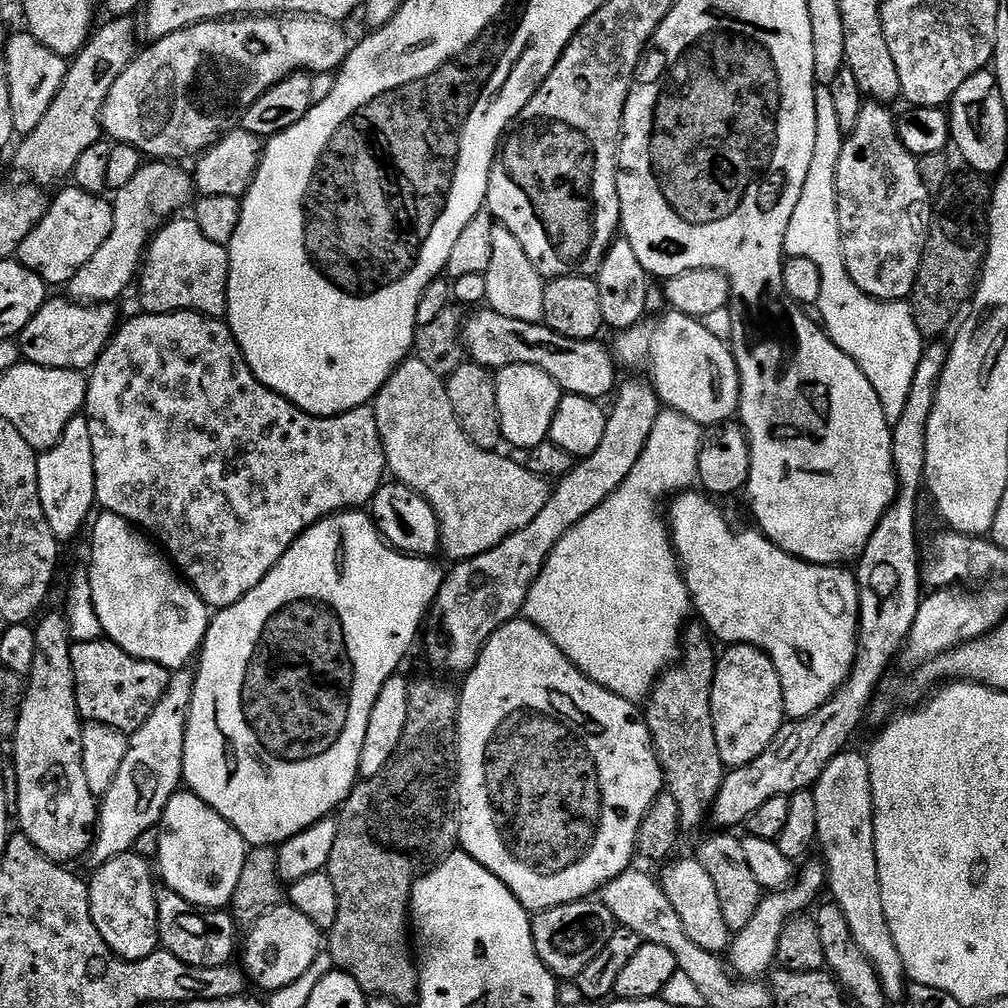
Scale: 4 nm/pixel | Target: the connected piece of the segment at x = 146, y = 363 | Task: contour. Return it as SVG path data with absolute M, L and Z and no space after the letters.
M167 312L166 314L139 314L133 320L128 320L119 325L116 329L116 335L105 348L104 353L98 358L98 362L90 370L87 377L88 393L84 399L83 415L88 417L88 425L90 426L90 438L94 446L94 474L96 475L96 502L97 505L105 512L113 512L118 514L124 520L129 520L135 527L143 530L163 551L166 553L169 561L178 569L181 576L192 585L194 591L197 592L208 605L209 609L219 610L228 608L231 604L237 604L242 597L250 594L250 590L254 590L254 586L258 586L258 582L262 582L262 578L266 578L266 574L275 564L282 558L282 554L286 554L286 550L290 550L292 543L302 535L310 526L314 526L319 520L324 520L328 516L335 516L337 512L347 512L349 510L360 510L365 506L371 505L372 498L379 490L381 484L386 480L386 469L388 463L384 457L384 447L382 446L382 438L378 434L378 422L376 421L376 409L372 406L355 408L349 412L344 412L341 416L312 416L309 412L303 412L302 409L294 407L286 398L282 398L276 392L269 390L261 380L252 371L247 362L244 361L244 355L240 352L238 342L232 337L232 330L228 327L223 319L215 316L203 316L201 312Z

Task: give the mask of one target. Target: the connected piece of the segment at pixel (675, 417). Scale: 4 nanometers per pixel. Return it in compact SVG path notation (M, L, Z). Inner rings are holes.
M661 411L654 430L650 430L646 450L634 462L626 482L556 543L524 603L523 619L538 626L583 676L633 702L643 701L660 673L677 659L682 633L690 620L688 612L690 616L693 611L692 596L676 559L662 508L660 512L660 500L667 501L697 483L701 435L701 425L682 413Z

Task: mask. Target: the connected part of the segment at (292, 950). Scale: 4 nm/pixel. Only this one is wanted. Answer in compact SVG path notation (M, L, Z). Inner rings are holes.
M281 906L273 908L271 912L258 918L256 924L247 929L248 937L242 940L242 956L244 952L244 962L242 968L246 973L249 981L260 988L265 988L265 993L271 994L276 992L282 986L290 986L290 982L295 982L305 970L310 970L314 958L322 951L322 929L314 926L310 918L304 917L300 911L294 910L291 906Z

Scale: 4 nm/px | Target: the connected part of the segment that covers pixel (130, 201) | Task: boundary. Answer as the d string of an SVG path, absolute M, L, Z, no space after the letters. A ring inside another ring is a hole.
M144 162L141 163L138 174L134 174L134 179L131 182L126 182L126 186L115 189L114 192L114 203L112 209L114 210L114 230L110 234L110 238L106 238L106 242L102 242L102 246L98 250L98 254L94 254L94 258L90 258L90 262L86 262L86 266L82 266L82 270L78 270L78 274L74 274L74 278L70 283L66 285L66 292L73 301L83 302L89 306L94 304L110 304L116 301L119 301L119 296L127 290L128 287L133 287L134 281L137 279L138 273L141 271L142 265L144 263L144 257L146 255L146 249L153 237L153 235L160 231L162 225L169 218L175 217L177 214L183 213L180 212L184 207L191 205L194 200L194 180L191 175L188 176L183 172L183 167L177 166L172 162Z

